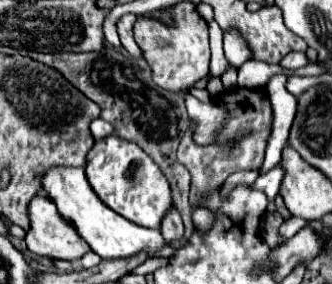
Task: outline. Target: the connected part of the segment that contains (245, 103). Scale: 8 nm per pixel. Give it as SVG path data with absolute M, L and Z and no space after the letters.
M238 88L238 90L222 94L218 104L232 114L228 126L224 128L224 132L220 136L220 142L212 144L212 146L196 146L192 142L192 134L186 132L186 136L182 138L182 142L178 146L178 162L184 164L188 168L188 172L192 174L190 202L194 206L202 200L202 196L206 192L224 184L224 180L232 172L236 172L236 170L260 170L262 160L264 160L266 140L268 140L270 128L272 128L272 108L270 108L268 96L262 90Z

